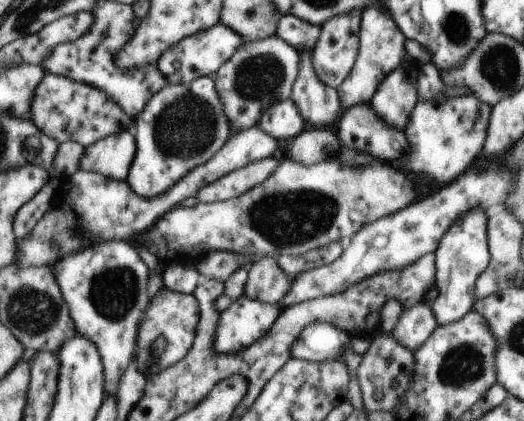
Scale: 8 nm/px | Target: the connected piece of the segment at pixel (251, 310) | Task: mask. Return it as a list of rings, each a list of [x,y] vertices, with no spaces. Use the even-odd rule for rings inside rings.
[[[242,294],[236,301],[221,310],[220,327],[217,328],[216,343],[214,349],[222,357],[233,356],[234,353],[240,353],[260,341],[266,333],[272,331],[278,316],[284,310],[282,304],[269,304],[266,302],[256,301],[254,298],[246,297]]]

